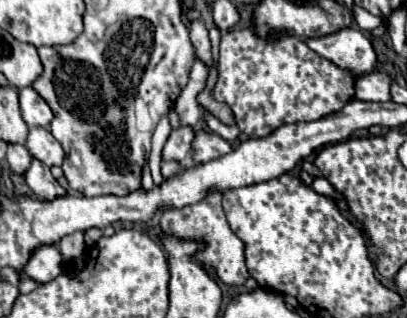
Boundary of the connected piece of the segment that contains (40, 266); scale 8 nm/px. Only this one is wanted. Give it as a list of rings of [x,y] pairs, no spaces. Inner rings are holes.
[[[39,246],[39,250],[31,254],[23,272],[29,278],[45,284],[61,274],[61,262],[63,262],[63,256],[57,250],[57,246]]]

